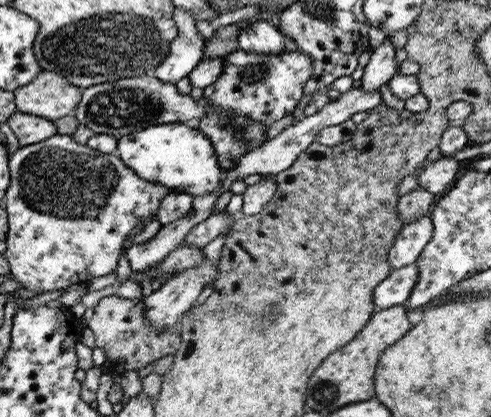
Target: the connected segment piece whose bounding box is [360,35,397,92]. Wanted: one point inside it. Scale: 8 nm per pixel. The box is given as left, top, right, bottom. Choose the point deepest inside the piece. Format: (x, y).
(381, 67)

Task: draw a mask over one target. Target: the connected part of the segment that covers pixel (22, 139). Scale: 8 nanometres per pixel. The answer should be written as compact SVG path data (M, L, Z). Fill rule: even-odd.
M15 111L7 120L21 147L37 144L59 135L53 120Z

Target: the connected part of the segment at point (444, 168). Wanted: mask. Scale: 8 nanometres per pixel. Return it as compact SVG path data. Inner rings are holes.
M450 157L438 159L418 172L417 184L432 194L448 192L454 188L464 164Z

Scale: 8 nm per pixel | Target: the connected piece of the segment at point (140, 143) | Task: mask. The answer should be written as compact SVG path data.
M184 123L159 124L133 134L124 136L117 140L116 154L124 161L128 168L132 168L140 177L148 182L162 184L170 192L188 192L192 196L202 196L202 194L212 194L222 190L222 178L224 168L220 167L220 160L216 157L217 152L213 142L199 129L189 128Z

